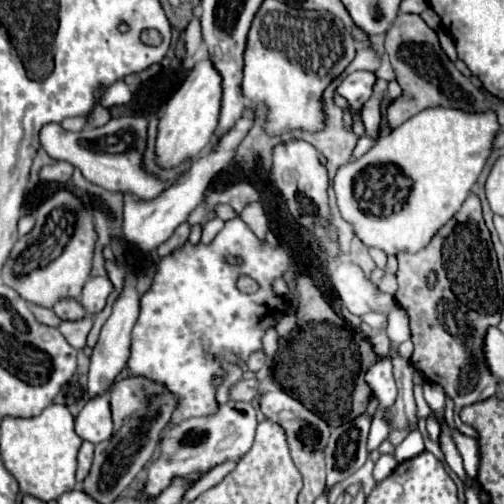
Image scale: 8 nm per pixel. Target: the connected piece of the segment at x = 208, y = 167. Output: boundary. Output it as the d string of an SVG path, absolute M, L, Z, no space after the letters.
M245 108L241 118L235 122L235 126L229 128L205 154L201 154L195 162L191 162L191 166L173 184L169 184L157 198L153 198L153 200L127 198L125 200L125 216L123 216L125 240L145 252L155 250L161 242L165 242L175 232L175 228L179 224L183 224L187 220L187 216L201 204L203 192L207 190L211 178L231 162L239 142L245 138L245 134L251 130L251 126L253 126L253 110Z

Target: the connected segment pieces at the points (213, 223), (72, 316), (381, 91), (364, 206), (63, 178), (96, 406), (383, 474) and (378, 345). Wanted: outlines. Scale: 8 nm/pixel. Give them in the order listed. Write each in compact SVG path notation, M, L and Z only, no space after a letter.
M211 218L209 222L205 222L203 224L203 236L201 236L201 240L207 244L207 242L211 242L213 238L215 238L215 234L223 228L223 220L219 220L219 218Z
M61 300L53 306L53 312L59 314L61 320L81 320L85 316L85 308L77 300Z
M377 79L373 88L373 94L364 104L361 118L365 127L365 134L371 138L379 138L379 125L381 122L380 103L385 95L388 83L385 80Z
M427 108L415 114L389 136L379 138L379 142L359 160L347 162L337 170L333 190L341 216L353 226L357 238L365 246L379 248L387 256L423 250L469 196L471 186L477 182L491 154L497 130L499 124L495 124L495 116L491 116L491 112L487 112L487 116L467 116L467 112L451 108Z
M55 162L41 170L41 180L47 182L67 182L73 174L73 166L69 162Z
M99 394L85 404L85 408L75 418L75 432L93 444L107 440L113 434L109 398L105 394Z
M383 454L383 456L377 460L377 464L375 464L373 476L375 476L375 480L379 482L379 480L387 478L395 468L397 468L397 460L395 460L391 454Z
M379 332L379 334L371 336L369 340L371 340L371 344L373 344L373 348L375 348L375 352L379 356L387 356L387 352L389 352L389 338L387 338L385 332Z

